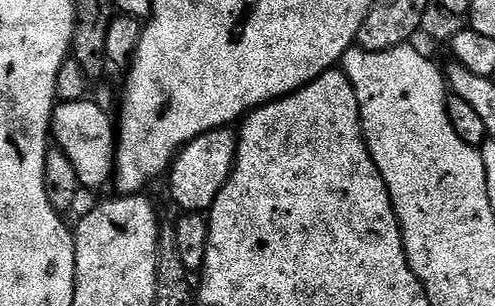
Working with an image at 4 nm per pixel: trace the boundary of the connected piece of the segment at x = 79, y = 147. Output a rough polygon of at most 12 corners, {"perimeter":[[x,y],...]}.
{"perimeter":[[92,99],[59,102],[53,146],[79,184],[114,178],[116,123]]}

